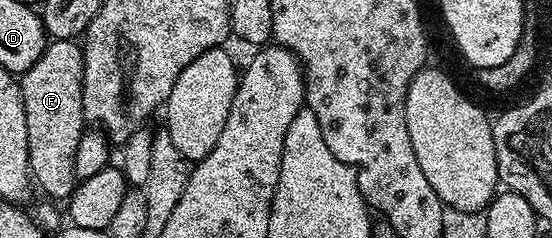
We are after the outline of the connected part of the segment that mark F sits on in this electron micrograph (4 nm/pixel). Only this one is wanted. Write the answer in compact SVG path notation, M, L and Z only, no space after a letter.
M51 40L41 52L37 64L21 76L25 128L27 129L27 164L36 187L40 186L51 198L66 200L77 185L75 161L77 144L85 129L83 117L83 47L75 40Z

